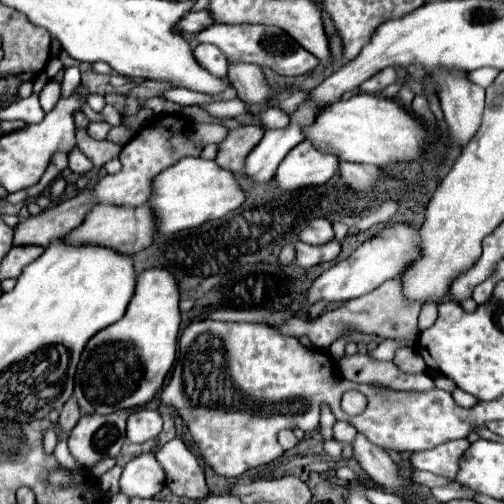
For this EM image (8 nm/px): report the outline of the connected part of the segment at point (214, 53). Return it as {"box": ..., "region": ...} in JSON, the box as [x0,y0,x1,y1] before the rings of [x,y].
{"box":[193,44,227,76],"region":[[[199,44],[193,50],[197,62],[215,76],[227,76],[227,58],[213,44]]]}

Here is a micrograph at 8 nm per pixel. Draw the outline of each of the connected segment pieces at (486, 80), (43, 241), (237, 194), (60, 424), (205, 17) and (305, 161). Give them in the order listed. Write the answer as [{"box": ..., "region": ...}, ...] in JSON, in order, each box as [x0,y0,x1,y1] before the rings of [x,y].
[{"box":[467,68,499,88],"region":[[[479,68],[479,70],[469,72],[467,78],[469,78],[473,84],[479,84],[479,86],[487,88],[487,86],[495,80],[497,74],[499,74],[499,70],[495,70],[495,68]]]},{"box":[13,192,95,246],"region":[[[79,192],[71,200],[47,208],[45,214],[21,218],[15,226],[13,246],[49,246],[83,222],[85,214],[95,206],[91,202],[89,192]]]},{"box":[147,156,245,234],"region":[[[185,156],[153,180],[153,194],[147,204],[151,204],[155,216],[159,216],[159,234],[171,234],[199,226],[207,220],[223,218],[227,212],[239,208],[243,200],[245,192],[231,172],[219,168],[213,160]]]},{"box":[57,398,81,434],"region":[[[73,398],[67,400],[67,404],[63,406],[63,410],[59,414],[59,420],[57,420],[57,432],[59,434],[69,434],[71,428],[79,422],[79,418],[81,418],[81,412],[79,412],[77,402]]]},{"box":[177,10,213,32],"region":[[[201,10],[201,12],[187,12],[179,24],[177,24],[177,30],[179,32],[201,32],[203,28],[209,28],[213,24],[211,16],[209,16],[209,10]]]},{"box":[275,140,339,190],"region":[[[309,140],[299,142],[279,164],[275,182],[279,190],[295,190],[311,184],[323,184],[337,172],[339,158],[335,154],[323,154],[313,148]]]}]

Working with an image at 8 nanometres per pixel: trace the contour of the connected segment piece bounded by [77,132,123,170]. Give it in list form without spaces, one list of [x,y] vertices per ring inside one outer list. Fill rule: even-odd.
[[[77,132],[77,146],[91,158],[93,166],[99,170],[105,162],[119,158],[123,144],[115,144],[111,140],[93,140],[87,132]]]

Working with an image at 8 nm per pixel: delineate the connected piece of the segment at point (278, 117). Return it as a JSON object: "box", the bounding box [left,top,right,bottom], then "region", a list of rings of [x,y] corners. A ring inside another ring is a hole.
{"box":[261,108,289,128],"region":[[[267,108],[267,112],[261,114],[261,120],[263,124],[267,124],[267,128],[287,128],[289,126],[287,114],[275,108]]]}

